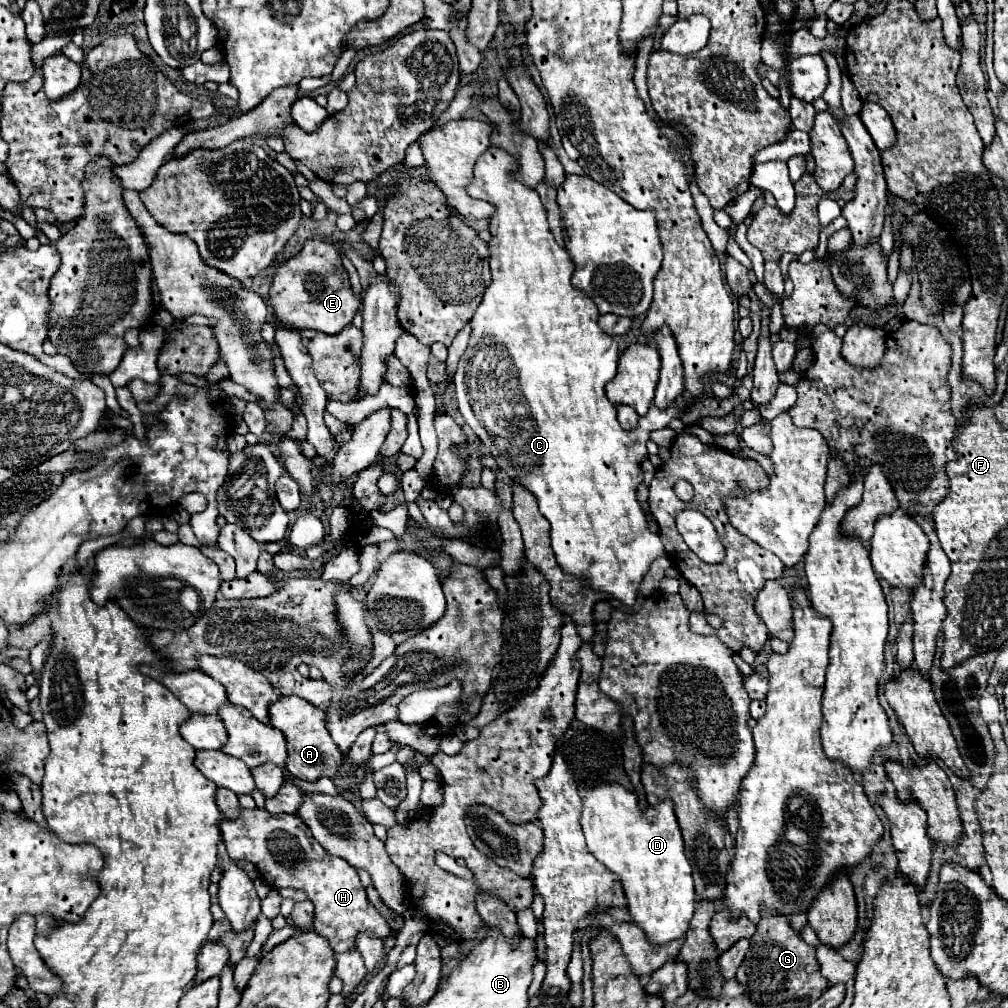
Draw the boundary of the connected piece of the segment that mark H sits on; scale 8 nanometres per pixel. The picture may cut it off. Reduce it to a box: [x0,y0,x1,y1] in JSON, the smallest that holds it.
[220,808,390,954]

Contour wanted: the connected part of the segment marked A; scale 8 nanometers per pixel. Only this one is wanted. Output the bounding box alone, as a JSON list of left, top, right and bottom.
[270,696,344,782]

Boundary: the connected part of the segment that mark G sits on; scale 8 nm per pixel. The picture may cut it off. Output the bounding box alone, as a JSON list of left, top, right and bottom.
[736,908,830,1004]

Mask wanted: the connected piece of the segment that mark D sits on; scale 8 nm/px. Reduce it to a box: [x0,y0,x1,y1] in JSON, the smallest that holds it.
[580,782,696,944]

